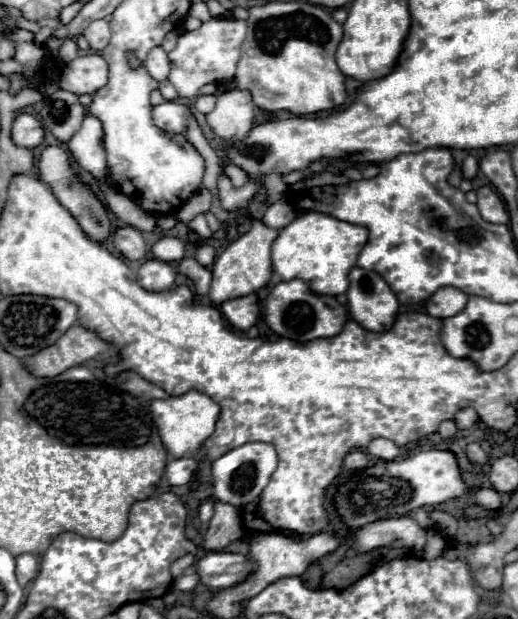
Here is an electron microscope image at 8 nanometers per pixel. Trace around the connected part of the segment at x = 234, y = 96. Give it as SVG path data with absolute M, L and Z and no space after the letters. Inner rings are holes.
M226 91L216 97L216 107L206 115L208 125L228 143L238 143L254 127L254 103L248 91Z

